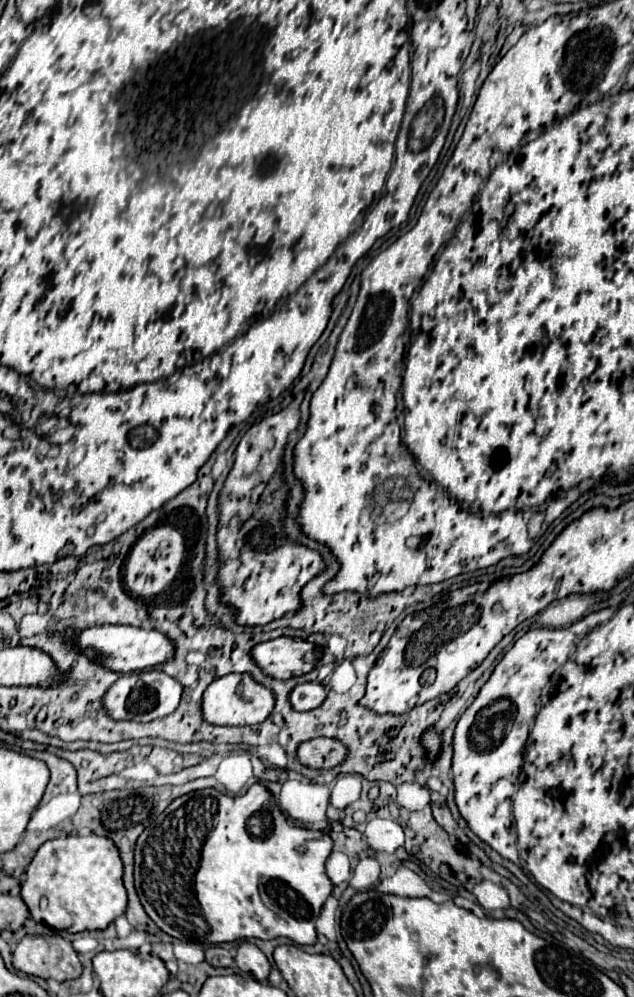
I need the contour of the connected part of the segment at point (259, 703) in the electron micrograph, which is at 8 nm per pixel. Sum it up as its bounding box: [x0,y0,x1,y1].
[202,674,276,726]

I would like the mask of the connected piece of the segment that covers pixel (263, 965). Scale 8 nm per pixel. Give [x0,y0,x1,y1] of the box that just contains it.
[234,942,270,980]

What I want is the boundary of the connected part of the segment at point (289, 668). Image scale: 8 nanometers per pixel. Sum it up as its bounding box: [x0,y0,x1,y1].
[252,636,316,680]

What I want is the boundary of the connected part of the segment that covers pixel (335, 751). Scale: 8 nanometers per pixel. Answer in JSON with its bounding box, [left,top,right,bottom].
[298,738,348,770]

